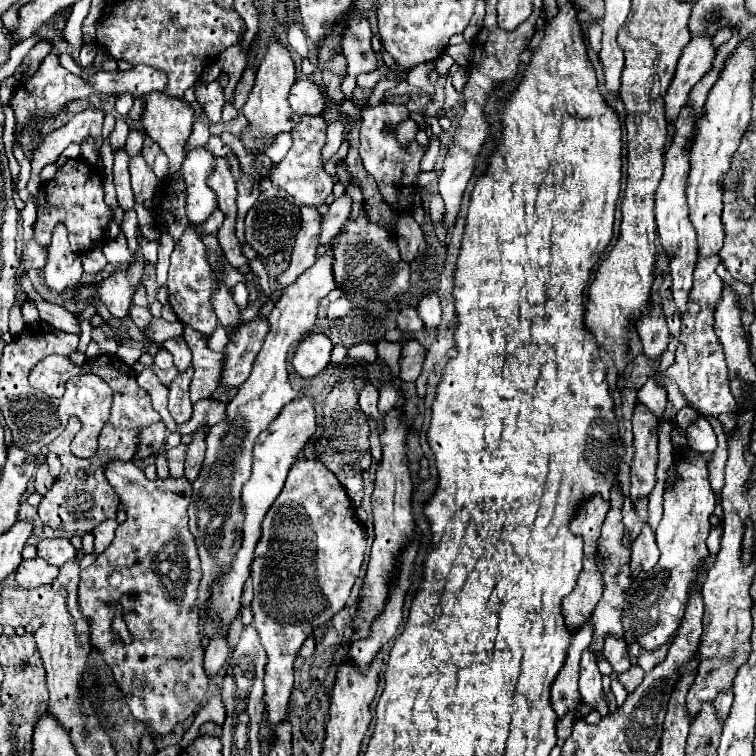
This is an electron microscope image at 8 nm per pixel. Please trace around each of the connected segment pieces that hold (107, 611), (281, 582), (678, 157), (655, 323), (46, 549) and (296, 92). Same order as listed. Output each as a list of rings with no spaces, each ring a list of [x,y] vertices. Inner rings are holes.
[[[109,460],[103,468],[109,484],[119,494],[127,510],[127,520],[115,530],[109,548],[81,572],[79,606],[91,622],[91,644],[103,654],[103,660],[113,670],[115,682],[123,692],[131,714],[143,722],[153,734],[171,734],[173,728],[195,716],[207,692],[207,676],[203,672],[203,646],[199,636],[199,608],[197,584],[201,580],[201,566],[195,548],[195,538],[187,528],[187,506],[191,498],[191,484],[187,478],[157,478],[147,480],[143,470],[133,460]],[[121,602],[123,618],[133,636],[133,644],[123,646],[111,630],[115,606]]]
[[[299,460],[289,470],[283,492],[271,504],[259,544],[255,546],[255,560],[251,564],[253,580],[253,624],[261,636],[261,644],[267,650],[265,666],[265,704],[269,712],[269,722],[275,726],[285,720],[287,704],[293,688],[293,662],[299,648],[311,636],[315,626],[325,624],[339,612],[359,576],[359,568],[365,554],[365,528],[355,516],[355,506],[351,504],[345,488],[339,484],[337,476],[317,460]]]
[[[683,106],[681,114],[677,118],[677,134],[673,138],[673,144],[665,152],[665,172],[663,172],[661,184],[655,194],[655,220],[657,220],[657,228],[659,228],[659,246],[671,256],[671,262],[669,262],[669,274],[673,278],[671,294],[673,294],[675,306],[681,314],[687,310],[687,296],[691,292],[693,268],[695,268],[695,260],[697,260],[697,252],[695,252],[697,236],[695,236],[695,228],[691,228],[691,222],[687,218],[687,202],[685,202],[689,154],[683,152],[683,146],[687,144],[687,140],[691,136],[691,128],[693,128],[691,110],[687,106]]]
[[[651,304],[651,312],[643,314],[637,320],[637,334],[643,344],[643,354],[647,358],[661,358],[661,354],[667,350],[669,344],[669,332],[665,324],[665,316],[661,312],[661,306]]]
[[[51,538],[51,540],[41,540],[37,544],[37,556],[47,560],[53,566],[61,566],[63,562],[75,558],[77,550],[71,546],[67,538]]]
[[[297,80],[289,92],[289,106],[299,116],[305,116],[305,114],[319,116],[325,108],[323,92],[317,84],[309,80]]]

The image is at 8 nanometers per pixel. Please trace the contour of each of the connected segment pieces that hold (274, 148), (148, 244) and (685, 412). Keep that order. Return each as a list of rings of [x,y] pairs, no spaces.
[[[290,133],[279,134],[273,143],[265,150],[264,154],[271,159],[274,164],[279,163],[286,156],[292,146]]]
[[[140,236],[138,239],[139,251],[144,254],[144,257],[148,262],[153,265],[157,264],[158,258],[158,247],[159,243],[157,241],[148,241],[143,236]]]
[[[686,406],[685,408],[682,408],[676,417],[676,424],[679,428],[685,430],[689,425],[691,425],[699,415],[695,410],[692,408],[689,408],[689,406]]]

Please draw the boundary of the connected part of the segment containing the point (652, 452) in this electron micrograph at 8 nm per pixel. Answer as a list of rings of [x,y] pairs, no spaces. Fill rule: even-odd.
[[[643,404],[633,412],[633,436],[635,456],[631,462],[631,502],[651,494],[657,484],[657,436],[655,426],[659,418],[653,416]]]

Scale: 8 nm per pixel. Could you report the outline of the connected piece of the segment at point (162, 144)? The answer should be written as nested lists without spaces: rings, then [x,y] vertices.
[[[151,92],[147,96],[143,96],[145,100],[145,112],[143,112],[143,118],[141,118],[141,126],[143,126],[143,132],[147,136],[151,136],[159,148],[167,154],[169,158],[169,174],[171,172],[177,172],[187,156],[185,152],[185,146],[187,146],[187,140],[191,136],[191,126],[193,126],[193,108],[185,102],[185,100],[179,100],[179,98],[171,98],[163,92]]]

